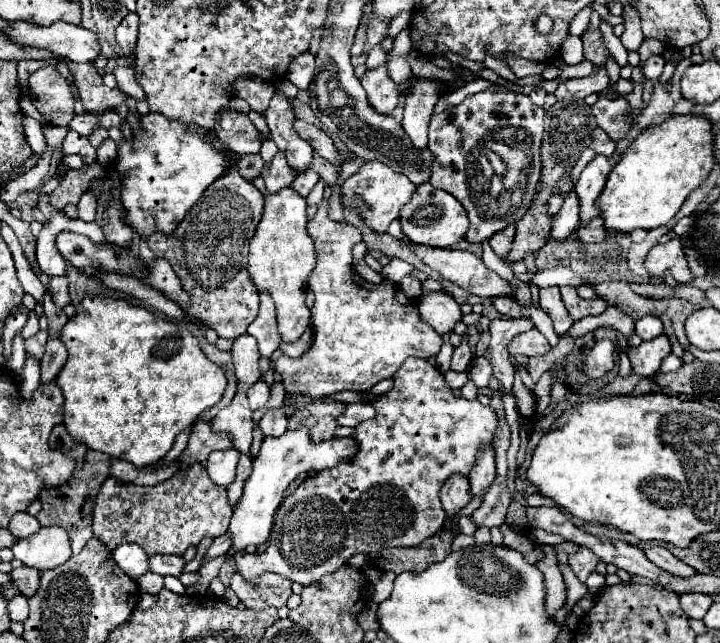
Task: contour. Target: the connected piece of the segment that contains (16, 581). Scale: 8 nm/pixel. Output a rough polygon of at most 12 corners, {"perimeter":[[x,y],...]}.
{"perimeter":[[20,566],[10,572],[12,584],[26,598],[40,588],[40,572]]}

